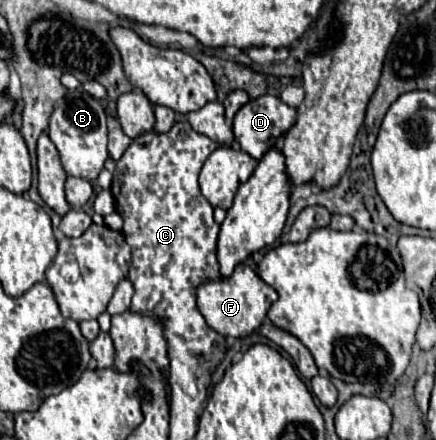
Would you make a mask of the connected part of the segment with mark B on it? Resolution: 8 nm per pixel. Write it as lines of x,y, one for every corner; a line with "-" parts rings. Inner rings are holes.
79,89
69,91
55,105
49,117
49,137
61,155
61,163
67,175
85,177
89,181
97,179
97,175
103,169
103,163
109,157
107,155
107,115
97,99
93,99
89,93

